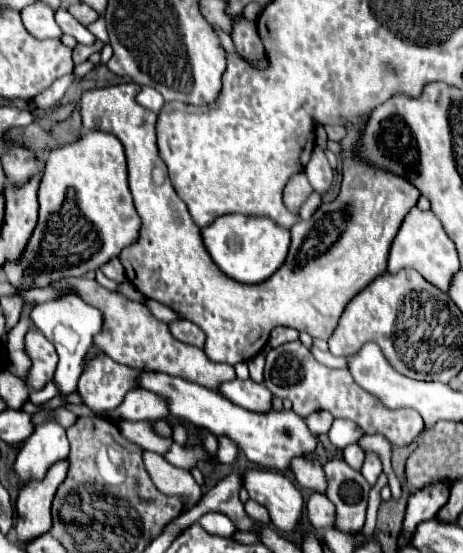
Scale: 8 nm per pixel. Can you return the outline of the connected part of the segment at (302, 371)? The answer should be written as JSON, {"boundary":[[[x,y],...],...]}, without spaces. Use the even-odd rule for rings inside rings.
{"boundary":[[[299,340],[269,350],[265,364],[265,386],[279,398],[293,398],[293,410],[301,418],[307,418],[315,410],[327,410],[335,418],[357,422],[365,430],[365,434],[383,434],[395,446],[411,444],[423,430],[421,414],[409,408],[387,410],[369,392],[359,390],[349,370],[335,370],[319,364],[309,348],[305,348]]]}

